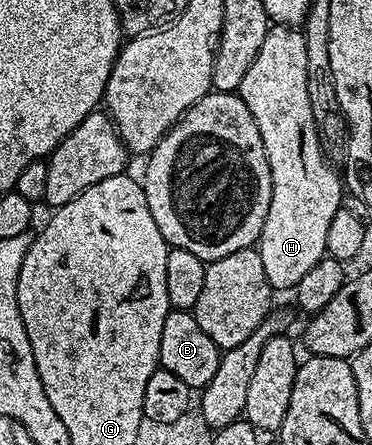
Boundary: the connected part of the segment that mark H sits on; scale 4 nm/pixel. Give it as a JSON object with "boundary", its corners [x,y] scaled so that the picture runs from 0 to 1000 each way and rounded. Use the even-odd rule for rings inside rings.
{"boundary":[[[728,56],[720,81],[710,81],[710,99],[699,99],[699,117],[688,117],[688,135],[677,135],[667,162],[656,162],[656,180],[645,180],[634,204],[656,225],[667,252],[677,252],[677,270],[688,270],[688,288],[699,288],[699,306],[710,315],[710,333],[720,351],[720,369],[731,387],[731,449],[720,458],[720,485],[710,494],[704,526],[688,546],[699,584],[710,591],[710,620],[720,620],[728,654],[788,654],[839,611],[860,582],[879,578],[876,542],[882,539],[882,503],[892,503],[892,485],[922,470],[925,409],[895,371],[866,344],[855,321],[855,299],[839,270],[839,243],[828,234],[828,126],[817,110],[817,81],[809,65],[788,58]]]}

